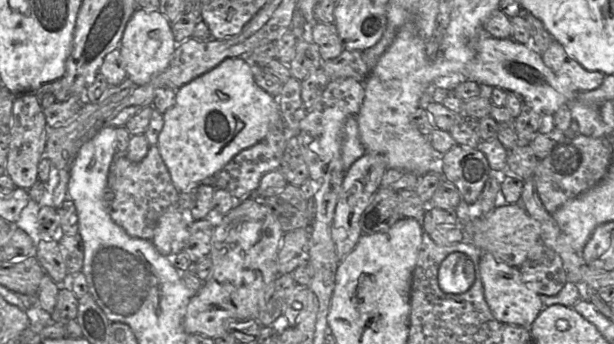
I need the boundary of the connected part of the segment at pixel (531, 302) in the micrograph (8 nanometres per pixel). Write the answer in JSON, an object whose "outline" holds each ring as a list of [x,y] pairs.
{"outline":[[[481,251],[480,276],[484,297],[493,316],[503,324],[530,328],[544,306],[540,296],[525,286],[519,269],[497,260],[489,252]]]}

